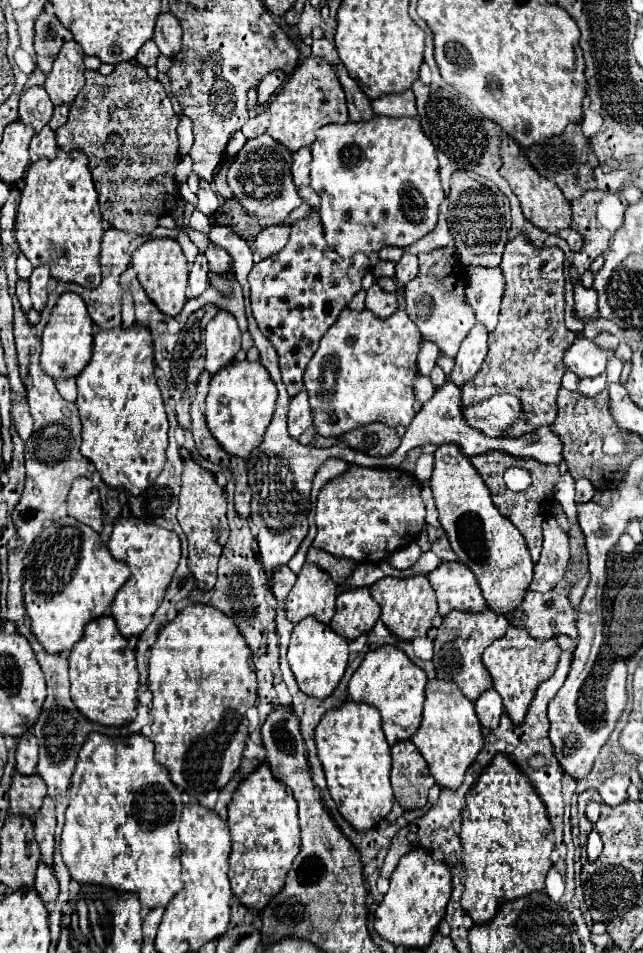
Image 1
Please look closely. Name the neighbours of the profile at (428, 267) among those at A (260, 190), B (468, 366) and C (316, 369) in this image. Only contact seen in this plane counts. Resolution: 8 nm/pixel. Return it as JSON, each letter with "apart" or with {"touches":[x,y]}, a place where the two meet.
{"A":"apart","B":{"touches":[465,337]},"C":{"touches":[413,323]}}

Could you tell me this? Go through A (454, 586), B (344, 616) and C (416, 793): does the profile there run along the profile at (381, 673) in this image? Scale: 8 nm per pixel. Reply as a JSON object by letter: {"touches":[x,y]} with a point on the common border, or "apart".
{"A":"apart","B":"apart","C":{"touches":[400,740]}}

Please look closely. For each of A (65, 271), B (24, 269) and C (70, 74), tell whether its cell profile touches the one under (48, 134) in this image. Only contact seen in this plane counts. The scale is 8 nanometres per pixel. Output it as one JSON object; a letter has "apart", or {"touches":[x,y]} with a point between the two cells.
{"A":{"touches":[48,157]},"B":"apart","C":"apart"}

